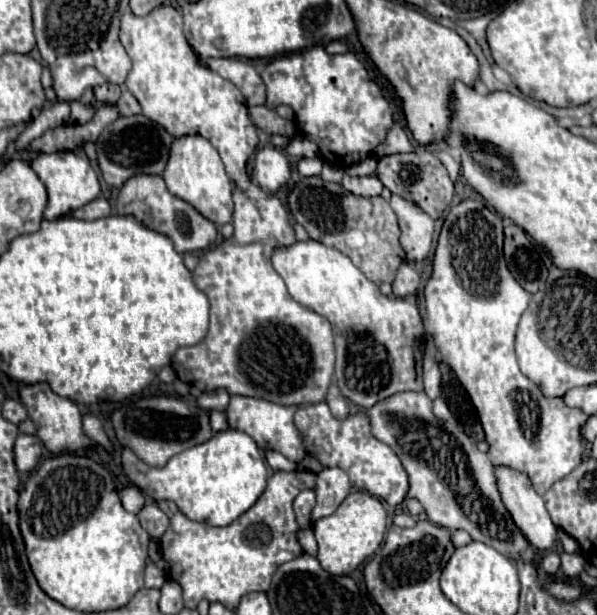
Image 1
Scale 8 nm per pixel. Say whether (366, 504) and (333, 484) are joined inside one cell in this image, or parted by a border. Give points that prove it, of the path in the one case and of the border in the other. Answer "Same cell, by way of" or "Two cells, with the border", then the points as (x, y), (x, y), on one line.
Two cells, with the border (313, 522), (318, 521), (322, 517), (332, 515), (340, 506), (340, 503), (352, 492), (352, 489)

